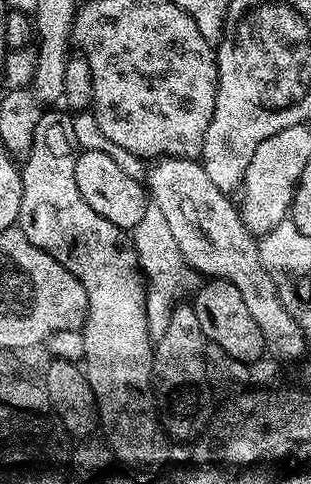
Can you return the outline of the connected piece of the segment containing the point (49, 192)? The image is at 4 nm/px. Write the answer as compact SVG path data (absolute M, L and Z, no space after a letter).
M42 111L39 126L35 126L33 145L20 165L19 227L27 234L27 238L31 238L31 242L35 242L35 246L52 254L79 278L87 296L83 313L85 328L80 329L83 338L83 371L97 401L100 427L105 427L107 443L118 461L134 464L137 468L149 468L152 464L164 462L171 440L163 427L155 403L155 392L151 387L155 340L147 330L145 277L141 275L141 263L137 260L137 251L126 229L107 222L107 218L91 210L91 206L87 206L79 194L79 186L75 186L77 156L73 152L73 120L68 116L70 113L65 112Z

